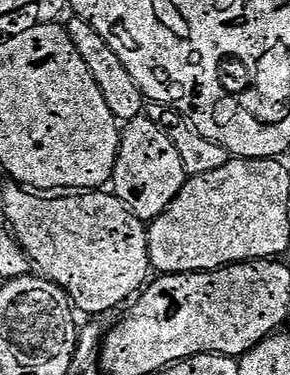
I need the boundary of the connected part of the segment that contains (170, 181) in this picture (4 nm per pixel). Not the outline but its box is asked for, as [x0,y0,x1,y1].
[113,117,189,224]

